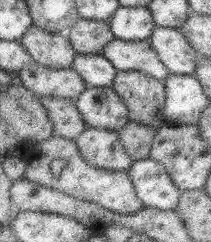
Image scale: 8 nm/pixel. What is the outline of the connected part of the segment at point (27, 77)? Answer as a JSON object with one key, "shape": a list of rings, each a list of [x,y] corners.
{"shape":[[[30,61],[17,73],[21,85],[40,97],[60,97],[75,101],[86,88],[84,80],[71,68],[52,70]]]}

